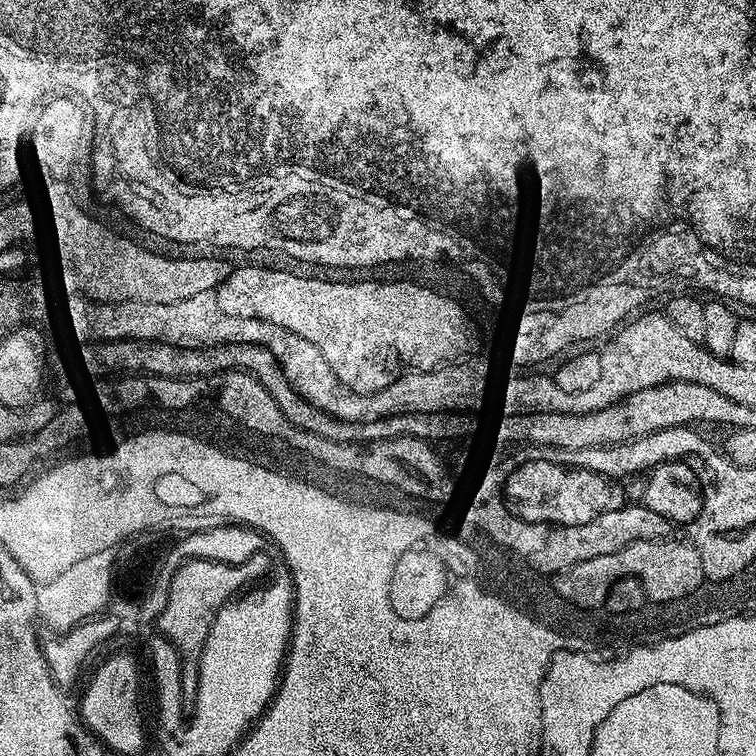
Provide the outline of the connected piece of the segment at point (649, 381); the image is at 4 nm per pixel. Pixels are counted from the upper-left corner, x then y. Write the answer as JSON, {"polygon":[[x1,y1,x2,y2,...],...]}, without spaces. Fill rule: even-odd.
{"polygon":[[663,311,647,312,617,327,607,341,609,344,602,348,601,377,590,396,595,407,609,407,638,391,674,382,698,383,718,390,730,402,740,401,740,364,731,358,715,356,703,343,686,338]]}

